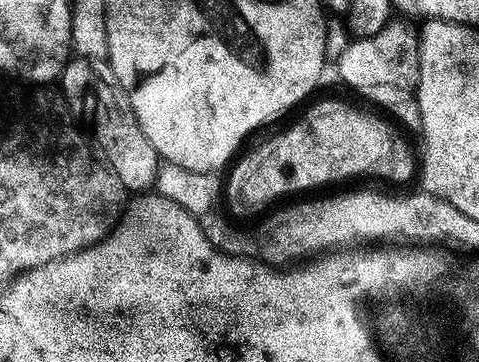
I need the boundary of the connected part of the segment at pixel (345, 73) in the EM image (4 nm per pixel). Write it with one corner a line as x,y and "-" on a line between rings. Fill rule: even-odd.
391,19
379,33
362,39
351,39
351,44
338,56
338,76
354,92
371,100
383,113
399,120
406,128
421,129
418,105
419,33
413,32
405,19

